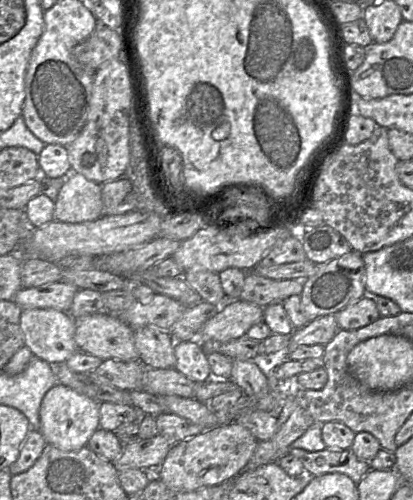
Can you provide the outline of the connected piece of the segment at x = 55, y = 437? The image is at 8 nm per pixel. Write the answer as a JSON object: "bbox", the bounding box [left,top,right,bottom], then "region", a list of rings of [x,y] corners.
{"bbox":[39,383,100,451],"region":[[[61,383],[54,385],[44,396],[40,407],[39,431],[43,435],[47,444],[51,444],[63,451],[77,451],[88,444],[93,433],[100,428],[100,402],[83,395],[74,389]]]}

